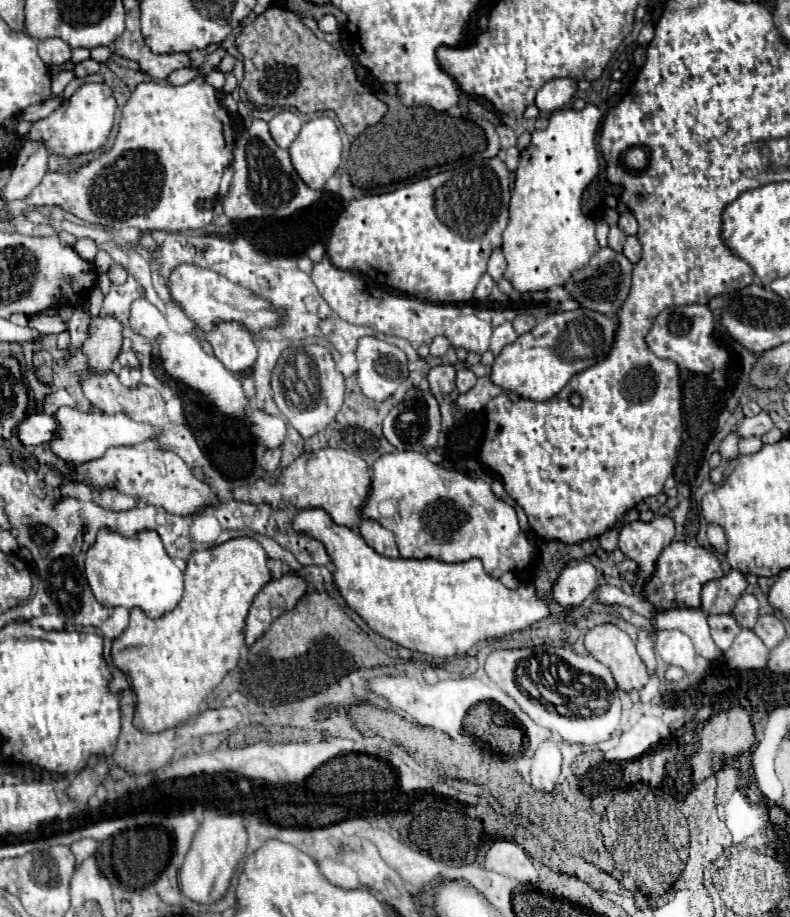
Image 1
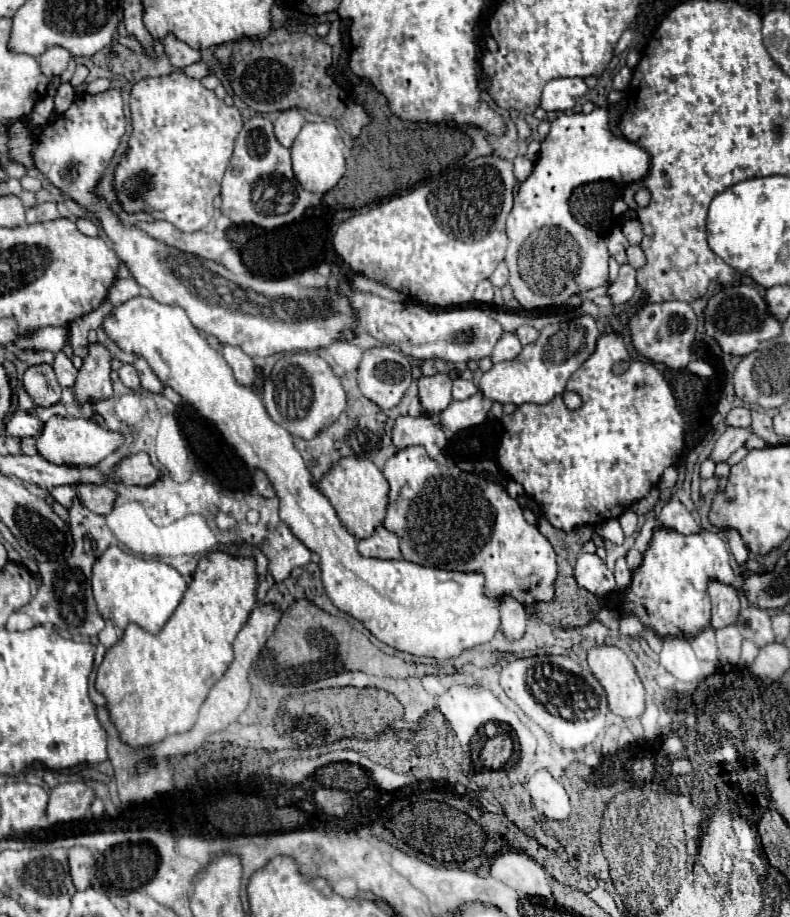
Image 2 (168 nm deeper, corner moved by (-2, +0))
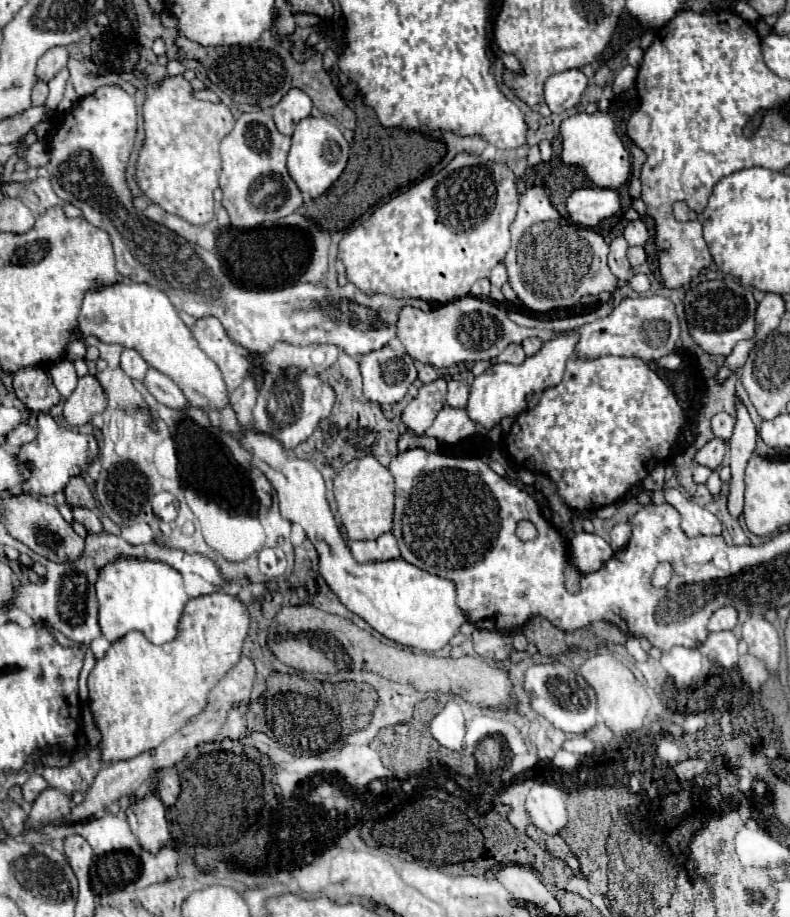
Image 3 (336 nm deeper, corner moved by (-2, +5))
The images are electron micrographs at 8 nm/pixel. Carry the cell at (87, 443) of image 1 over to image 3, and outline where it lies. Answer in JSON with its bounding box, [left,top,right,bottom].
[18,413,98,495]

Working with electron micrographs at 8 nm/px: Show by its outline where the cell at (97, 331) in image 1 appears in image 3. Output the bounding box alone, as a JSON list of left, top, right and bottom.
[64,375,108,425]

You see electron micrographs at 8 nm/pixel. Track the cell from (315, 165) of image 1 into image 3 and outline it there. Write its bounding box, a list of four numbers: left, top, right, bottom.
[288,117,348,197]

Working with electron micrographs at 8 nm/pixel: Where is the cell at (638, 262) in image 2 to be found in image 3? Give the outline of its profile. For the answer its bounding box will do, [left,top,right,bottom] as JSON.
[628,247,646,267]

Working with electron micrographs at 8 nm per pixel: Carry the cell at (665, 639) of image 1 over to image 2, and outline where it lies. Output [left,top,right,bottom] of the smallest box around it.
[658,638,702,682]

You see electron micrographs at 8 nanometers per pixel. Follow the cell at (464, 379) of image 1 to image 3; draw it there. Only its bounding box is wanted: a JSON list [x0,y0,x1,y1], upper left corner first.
[446,379,470,407]

